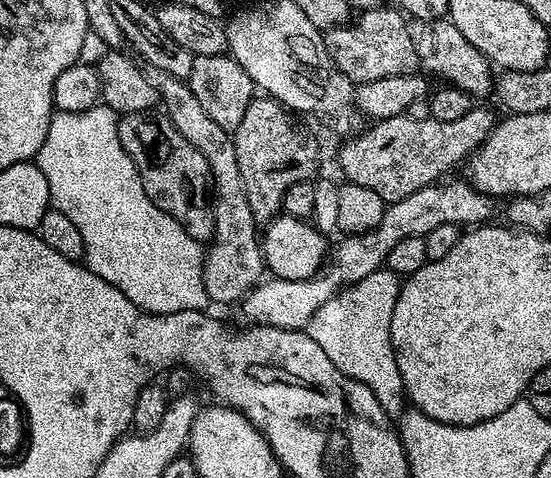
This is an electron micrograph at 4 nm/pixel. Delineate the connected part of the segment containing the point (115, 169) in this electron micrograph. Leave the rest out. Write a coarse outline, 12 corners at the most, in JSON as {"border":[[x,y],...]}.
{"border":[[116,111],[53,113],[34,165],[83,261],[203,311],[205,247],[146,196]]}

